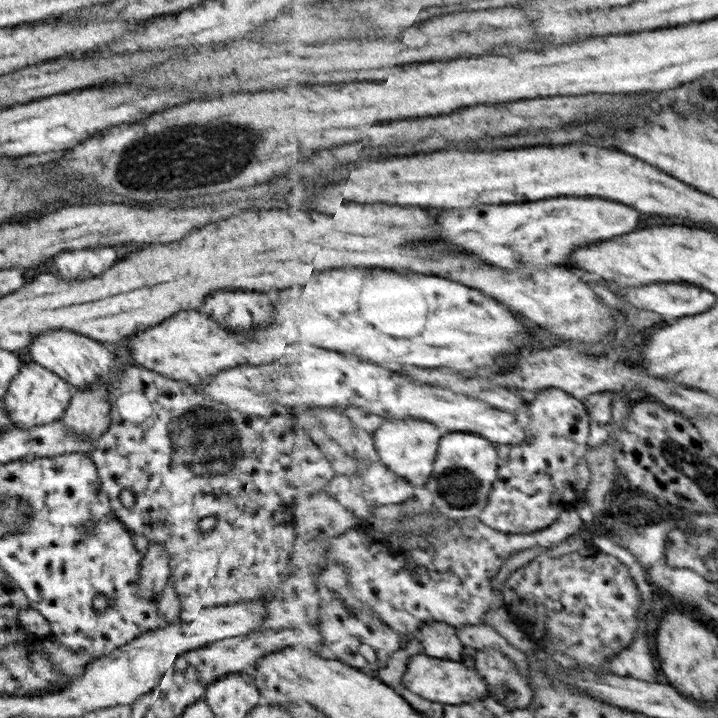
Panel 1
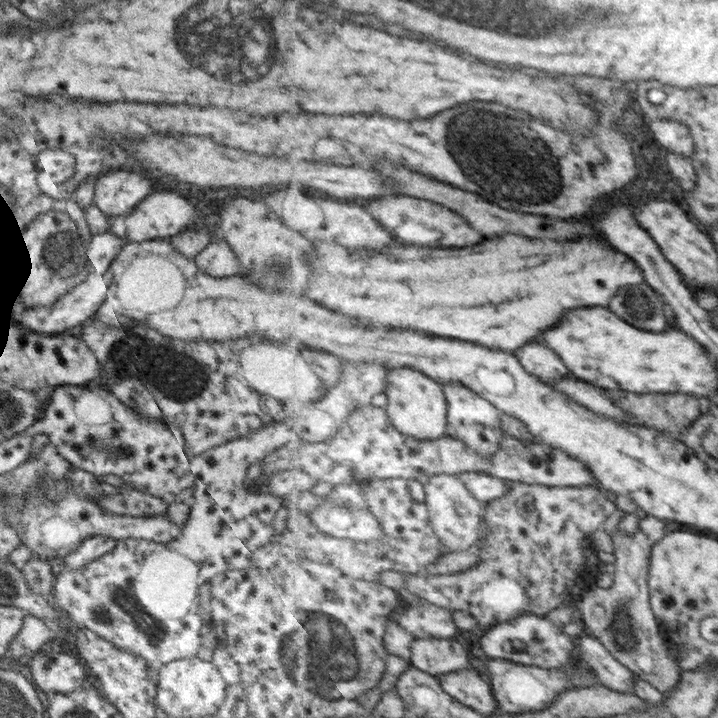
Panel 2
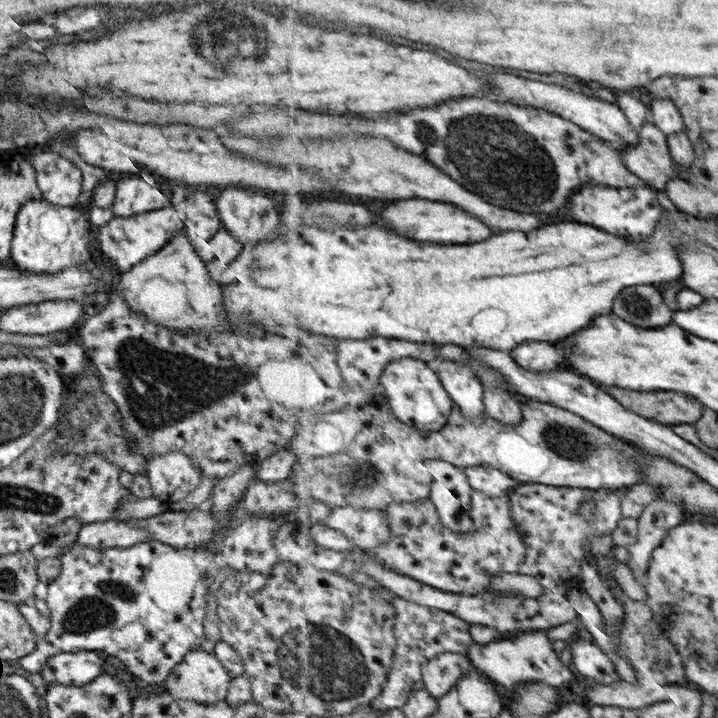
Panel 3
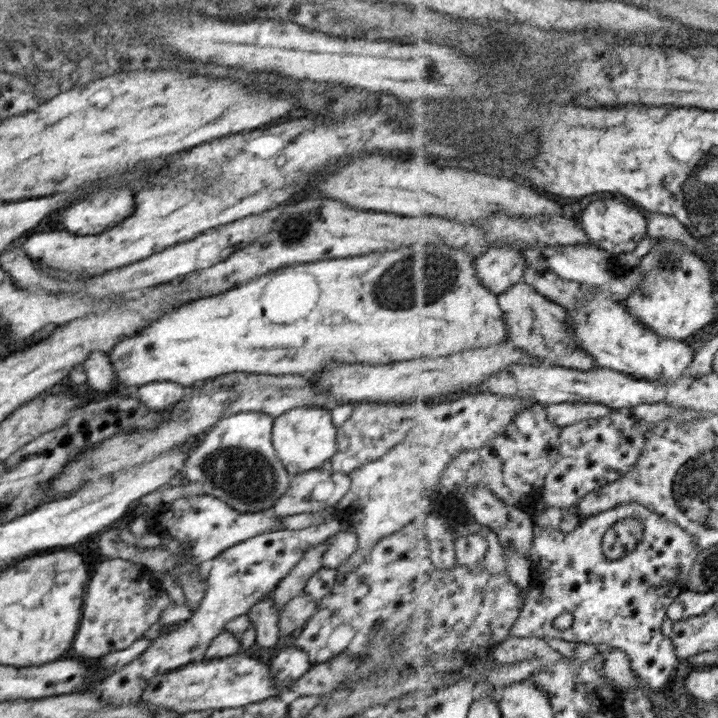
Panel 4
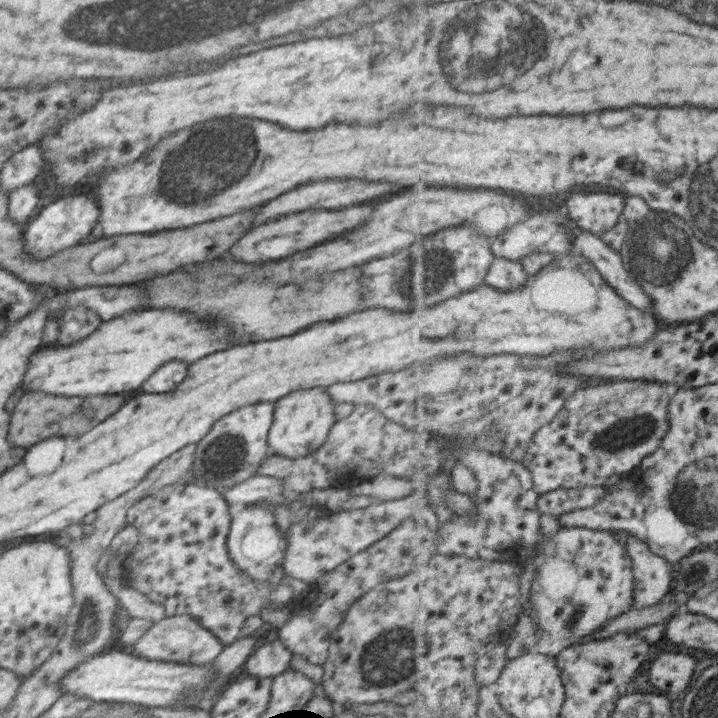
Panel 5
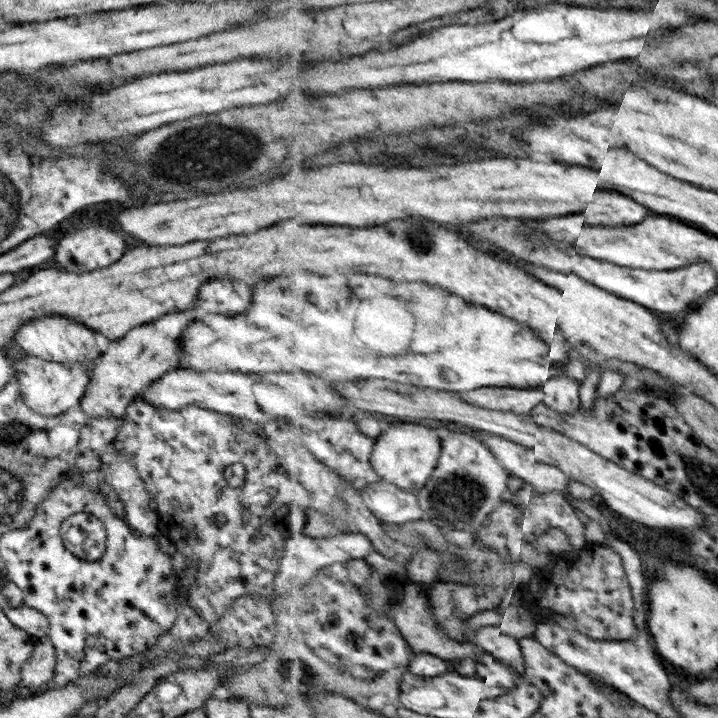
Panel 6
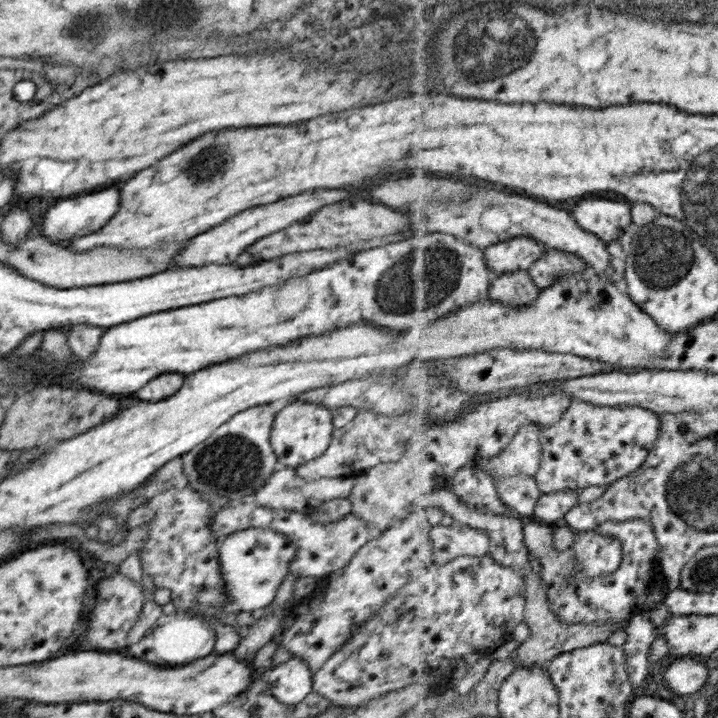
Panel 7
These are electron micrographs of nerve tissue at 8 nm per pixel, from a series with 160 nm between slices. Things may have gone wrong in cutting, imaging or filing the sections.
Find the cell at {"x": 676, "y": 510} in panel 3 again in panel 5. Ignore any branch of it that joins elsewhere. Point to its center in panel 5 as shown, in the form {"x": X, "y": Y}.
{"x": 88, "y": 628}

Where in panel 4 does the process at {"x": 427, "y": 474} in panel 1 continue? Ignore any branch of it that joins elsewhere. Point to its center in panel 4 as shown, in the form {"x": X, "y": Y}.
{"x": 302, "y": 439}

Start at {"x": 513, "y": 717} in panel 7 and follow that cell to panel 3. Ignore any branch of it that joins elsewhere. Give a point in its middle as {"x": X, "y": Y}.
{"x": 199, "y": 676}

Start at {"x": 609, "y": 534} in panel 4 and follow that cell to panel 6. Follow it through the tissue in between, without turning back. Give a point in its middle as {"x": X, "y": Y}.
{"x": 81, "y": 534}

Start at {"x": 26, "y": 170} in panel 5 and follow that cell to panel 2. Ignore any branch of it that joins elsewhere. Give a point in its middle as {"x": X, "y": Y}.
{"x": 676, "y": 137}

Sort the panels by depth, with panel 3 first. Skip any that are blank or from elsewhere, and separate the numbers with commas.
3, 2, 5, 7, 4, 6, 1

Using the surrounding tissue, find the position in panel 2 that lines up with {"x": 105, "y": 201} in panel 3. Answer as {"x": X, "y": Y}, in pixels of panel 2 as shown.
{"x": 95, "y": 187}

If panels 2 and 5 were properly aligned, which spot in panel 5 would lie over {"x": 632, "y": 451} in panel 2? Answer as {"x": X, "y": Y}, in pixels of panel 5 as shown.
{"x": 81, "y": 459}

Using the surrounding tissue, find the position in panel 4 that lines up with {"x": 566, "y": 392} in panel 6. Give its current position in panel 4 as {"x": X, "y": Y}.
{"x": 154, "y": 403}

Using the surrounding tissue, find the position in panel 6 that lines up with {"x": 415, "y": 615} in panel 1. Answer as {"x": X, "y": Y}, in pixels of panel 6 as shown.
{"x": 409, "y": 634}

